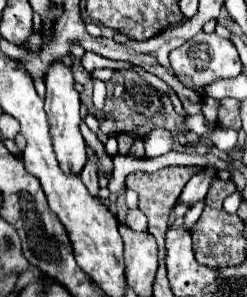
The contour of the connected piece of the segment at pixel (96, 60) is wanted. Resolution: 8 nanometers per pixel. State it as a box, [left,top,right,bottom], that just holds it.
[82,52,132,72]

